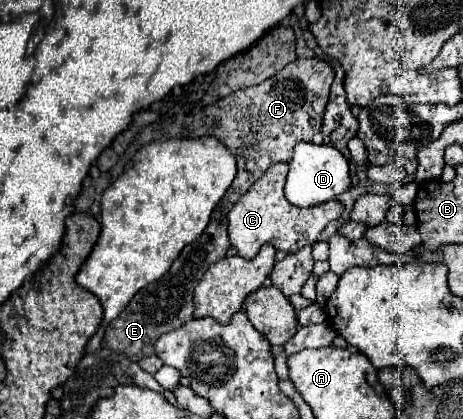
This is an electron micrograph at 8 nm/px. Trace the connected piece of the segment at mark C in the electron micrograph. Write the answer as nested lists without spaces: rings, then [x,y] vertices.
[[[278,162],[272,164],[264,176],[250,186],[250,190],[232,206],[228,212],[228,240],[236,248],[238,256],[252,260],[262,244],[272,244],[276,250],[294,254],[300,248],[314,244],[328,222],[336,220],[344,206],[338,200],[330,200],[326,204],[314,206],[314,208],[294,208],[292,204],[286,204],[286,198],[282,196],[282,188],[286,184],[286,164]]]

